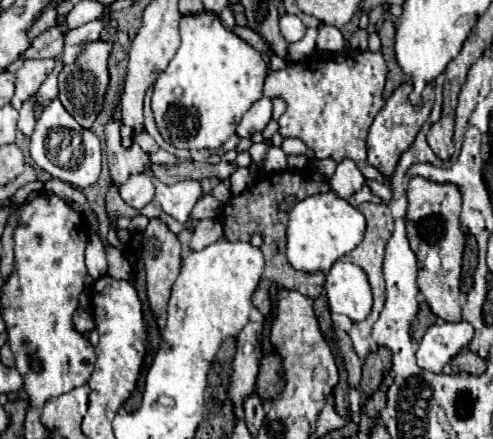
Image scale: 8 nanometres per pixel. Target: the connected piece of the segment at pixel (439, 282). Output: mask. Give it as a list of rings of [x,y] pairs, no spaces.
[[[412,178],[408,182],[406,230],[410,248],[418,258],[418,288],[430,310],[444,322],[462,320],[460,274],[466,238],[460,230],[460,204],[460,192],[452,184],[436,184],[424,178]]]

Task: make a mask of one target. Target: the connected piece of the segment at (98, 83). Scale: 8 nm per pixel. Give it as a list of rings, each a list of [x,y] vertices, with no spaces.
[[[92,40],[86,42],[80,50],[80,54],[76,56],[76,60],[72,64],[66,64],[60,74],[58,74],[58,98],[62,102],[62,106],[66,108],[66,112],[82,126],[82,128],[90,128],[92,122],[96,120],[96,116],[102,110],[104,104],[104,94],[108,88],[108,56],[112,52],[114,44],[112,42],[104,42],[104,40]]]

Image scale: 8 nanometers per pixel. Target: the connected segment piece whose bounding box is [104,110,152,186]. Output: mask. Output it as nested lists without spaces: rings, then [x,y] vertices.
[[[114,112],[114,120],[106,124],[106,144],[108,144],[108,170],[112,184],[122,186],[132,174],[148,172],[152,162],[148,154],[134,142],[132,148],[120,144],[120,112]]]

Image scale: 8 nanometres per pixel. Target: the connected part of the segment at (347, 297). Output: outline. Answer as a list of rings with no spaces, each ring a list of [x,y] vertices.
[[[338,260],[326,274],[324,290],[334,314],[344,314],[354,322],[366,320],[372,310],[372,292],[364,270],[348,260]]]

